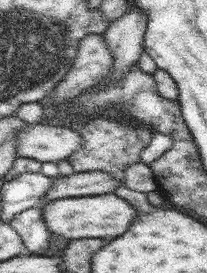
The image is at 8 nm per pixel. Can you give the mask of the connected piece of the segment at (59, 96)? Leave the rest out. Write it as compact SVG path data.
M88 35L81 39L73 67L63 81L53 89L52 103L64 104L78 98L88 88L95 88L110 72L113 60L105 47L102 35Z

